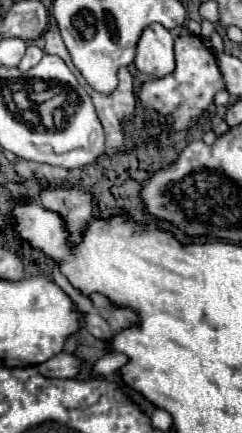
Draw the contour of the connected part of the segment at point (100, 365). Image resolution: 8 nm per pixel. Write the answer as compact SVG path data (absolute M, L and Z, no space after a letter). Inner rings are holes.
M106 353L102 359L98 359L92 367L92 375L98 375L98 377L108 377L112 373L116 373L124 363L128 361L126 355L122 353Z

